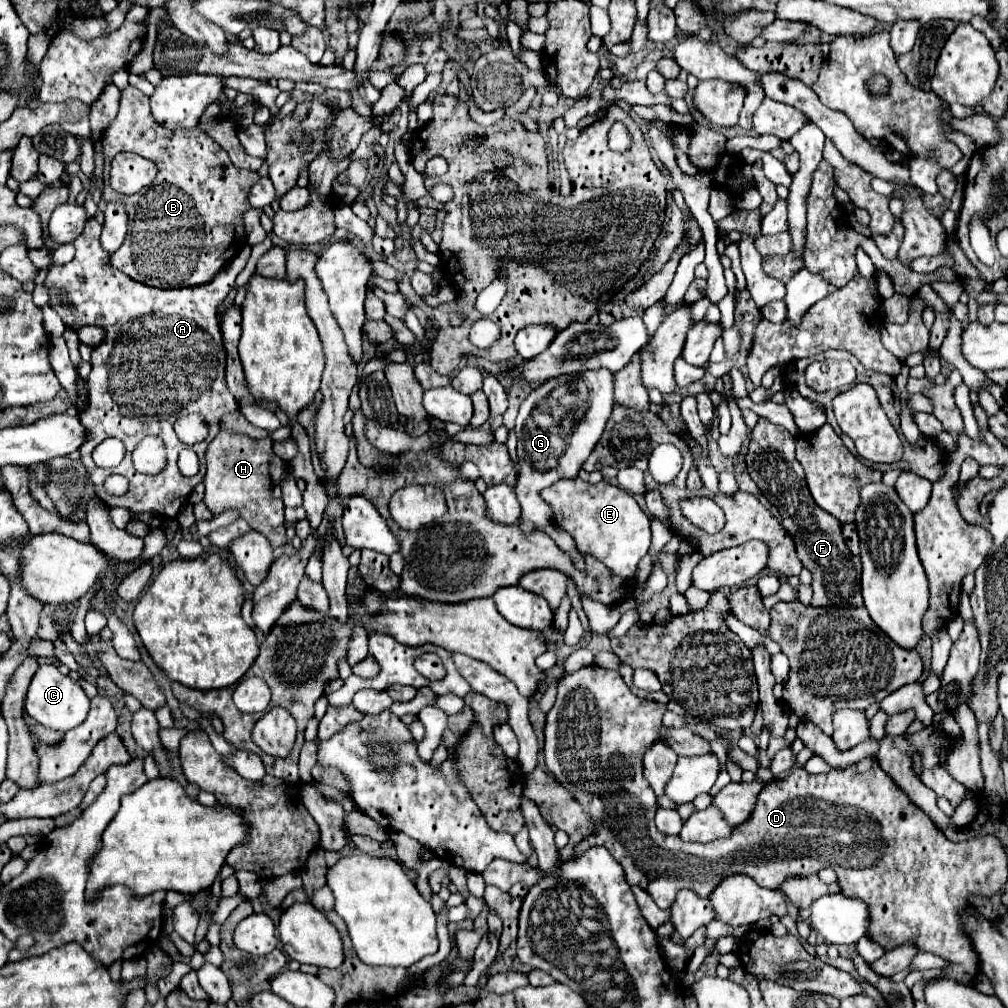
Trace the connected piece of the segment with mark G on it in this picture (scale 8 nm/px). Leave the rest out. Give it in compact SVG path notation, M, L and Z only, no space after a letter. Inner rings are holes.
M608 369L554 377L534 389L520 405L516 417L520 475L514 493L520 503L518 527L524 533L546 529L554 511L542 501L540 491L560 479L576 479L582 463L596 447L614 405L614 375Z

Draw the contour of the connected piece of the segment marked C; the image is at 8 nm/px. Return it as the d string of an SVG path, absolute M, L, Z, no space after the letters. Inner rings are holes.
M40 665L28 687L24 709L40 725L44 725L48 729L56 729L56 731L68 731L86 719L86 713L90 709L90 699L84 695L82 687L76 681L72 681L68 675L62 675L58 671L58 667Z

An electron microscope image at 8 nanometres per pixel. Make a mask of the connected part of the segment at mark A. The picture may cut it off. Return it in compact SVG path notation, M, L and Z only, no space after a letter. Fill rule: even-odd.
M88 221L84 233L72 241L76 249L74 259L66 265L50 267L44 283L50 293L56 287L62 287L68 293L74 313L62 309L56 299L50 301L66 327L76 329L82 325L100 325L108 331L106 339L92 351L90 359L92 373L86 379L88 405L80 413L80 421L86 429L86 439L80 445L80 461L86 467L96 495L108 507L122 507L132 513L148 511L172 519L188 499L194 485L204 479L204 451L218 433L220 417L236 409L236 401L226 389L224 379L226 351L222 335L218 333L218 307L234 287L238 273L248 263L250 247L246 245L210 283L180 289L156 289L130 279L110 265L110 255L98 241L100 229L102 225L98 221ZM142 383L148 383L148 387L142 389ZM180 413L196 413L208 421L208 437L194 445L194 451L200 457L200 471L194 477L180 475L176 465L178 453L188 447L172 429ZM148 435L158 435L164 441L168 453L166 467L154 477L132 475L132 451ZM106 437L118 437L126 447L124 461L114 469L102 469L92 461L94 447ZM110 473L128 477L130 489L126 495L112 497L104 491L104 479Z

